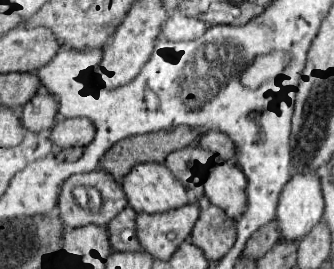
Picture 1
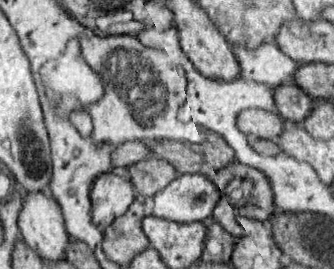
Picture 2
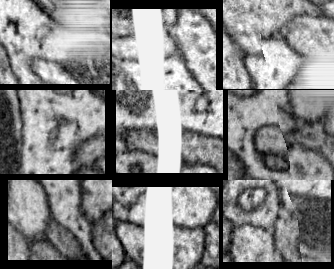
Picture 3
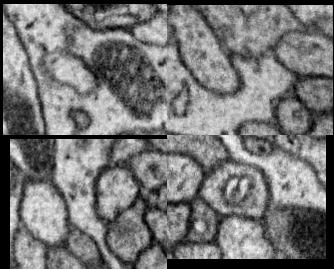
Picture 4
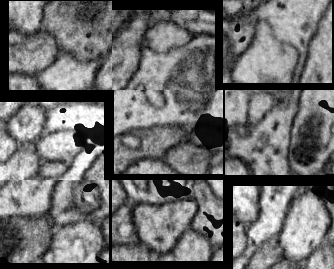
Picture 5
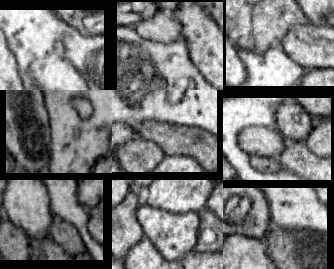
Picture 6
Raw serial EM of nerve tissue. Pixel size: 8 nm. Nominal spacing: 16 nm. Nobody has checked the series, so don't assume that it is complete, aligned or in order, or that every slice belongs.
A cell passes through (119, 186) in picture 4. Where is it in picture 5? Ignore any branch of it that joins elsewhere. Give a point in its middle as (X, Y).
(237, 192)

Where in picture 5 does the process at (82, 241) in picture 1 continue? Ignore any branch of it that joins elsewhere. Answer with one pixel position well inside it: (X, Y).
(74, 248)

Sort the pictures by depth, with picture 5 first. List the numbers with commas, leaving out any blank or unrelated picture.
5, 2, 6, 4, 1, 3

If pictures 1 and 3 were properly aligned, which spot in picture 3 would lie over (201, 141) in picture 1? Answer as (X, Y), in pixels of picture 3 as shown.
(127, 145)

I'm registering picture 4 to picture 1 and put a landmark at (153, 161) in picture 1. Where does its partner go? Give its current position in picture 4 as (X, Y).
(172, 151)

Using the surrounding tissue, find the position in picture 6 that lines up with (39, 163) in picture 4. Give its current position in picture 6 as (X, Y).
(36, 152)

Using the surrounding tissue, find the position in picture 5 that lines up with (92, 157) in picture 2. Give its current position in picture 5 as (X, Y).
(249, 142)

